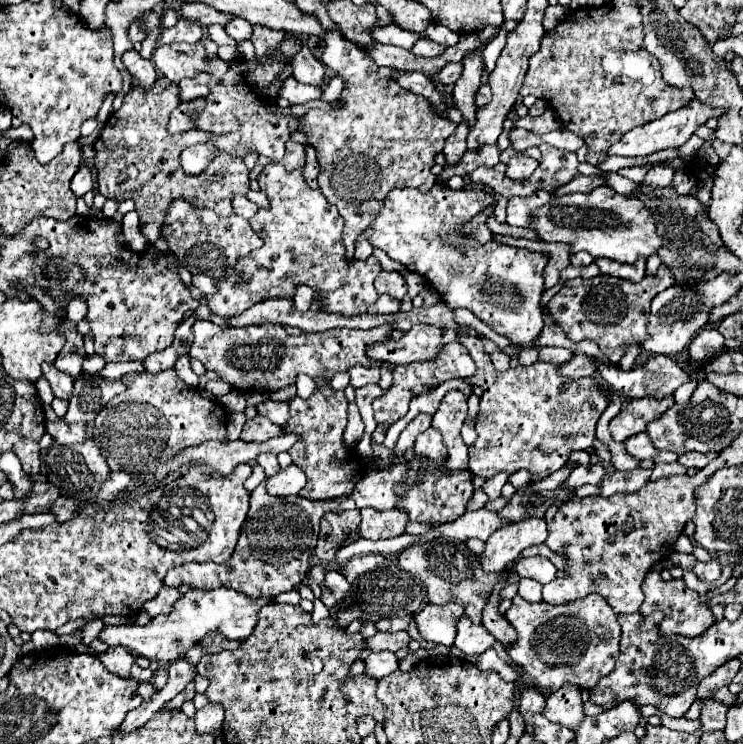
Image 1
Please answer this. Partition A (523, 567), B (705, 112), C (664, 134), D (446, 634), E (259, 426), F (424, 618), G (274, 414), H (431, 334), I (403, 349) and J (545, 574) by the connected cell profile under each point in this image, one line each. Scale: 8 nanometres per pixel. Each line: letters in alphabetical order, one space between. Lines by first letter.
A J
B C
D F
E
G
H I

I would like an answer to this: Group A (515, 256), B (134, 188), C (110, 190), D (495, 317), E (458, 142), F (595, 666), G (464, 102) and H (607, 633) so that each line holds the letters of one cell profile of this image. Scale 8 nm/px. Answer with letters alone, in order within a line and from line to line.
A D
B C
E
F H
G

